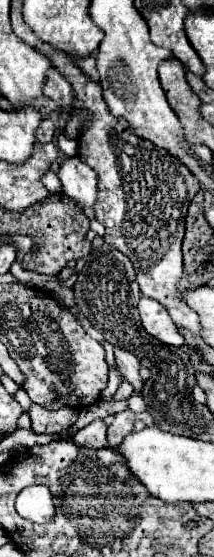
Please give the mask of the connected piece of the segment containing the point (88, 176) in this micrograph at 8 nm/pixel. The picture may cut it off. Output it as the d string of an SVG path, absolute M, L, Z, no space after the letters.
M68 158L62 166L60 166L60 182L62 182L62 190L68 198L72 198L80 210L94 210L98 204L98 184L96 184L96 174L94 170L90 170L90 166L86 166L84 162L80 162L80 158Z

